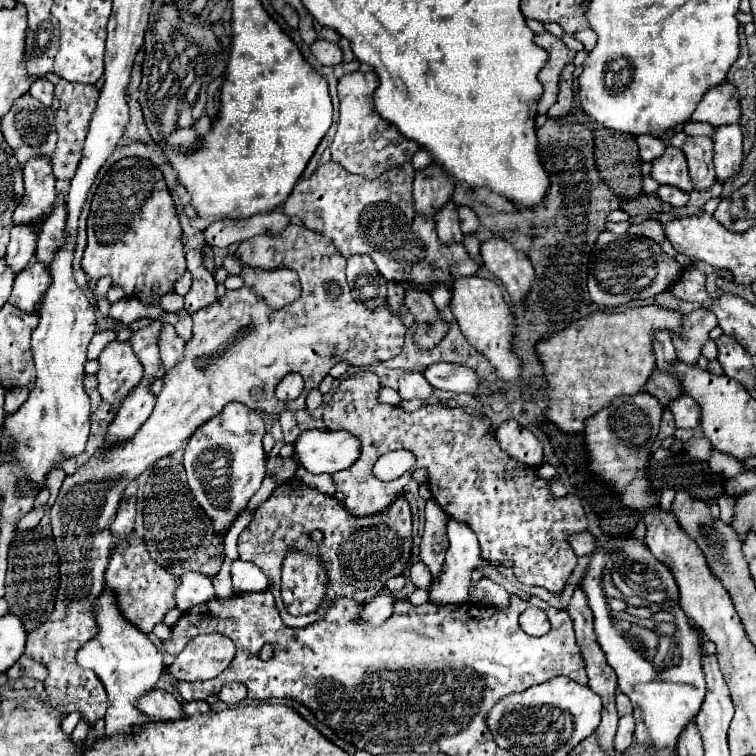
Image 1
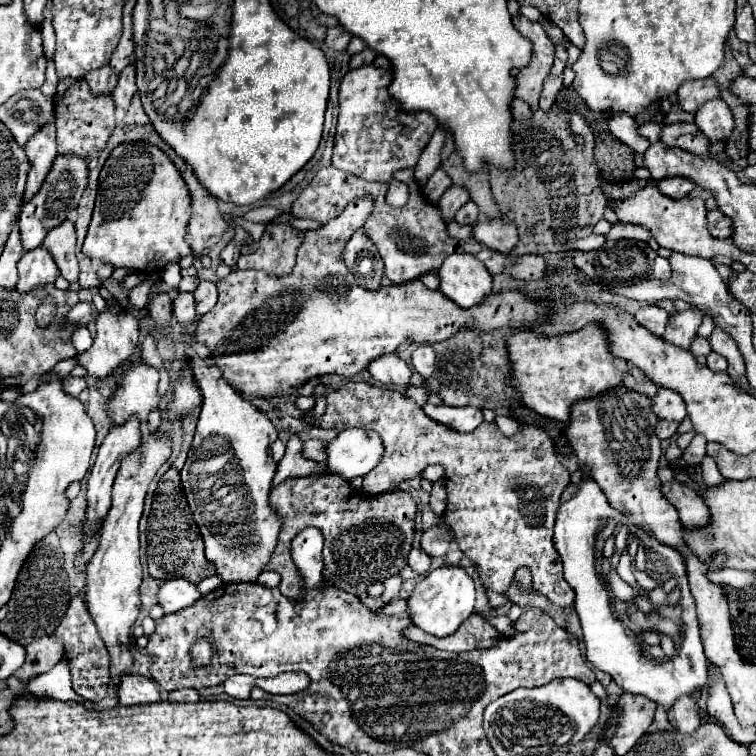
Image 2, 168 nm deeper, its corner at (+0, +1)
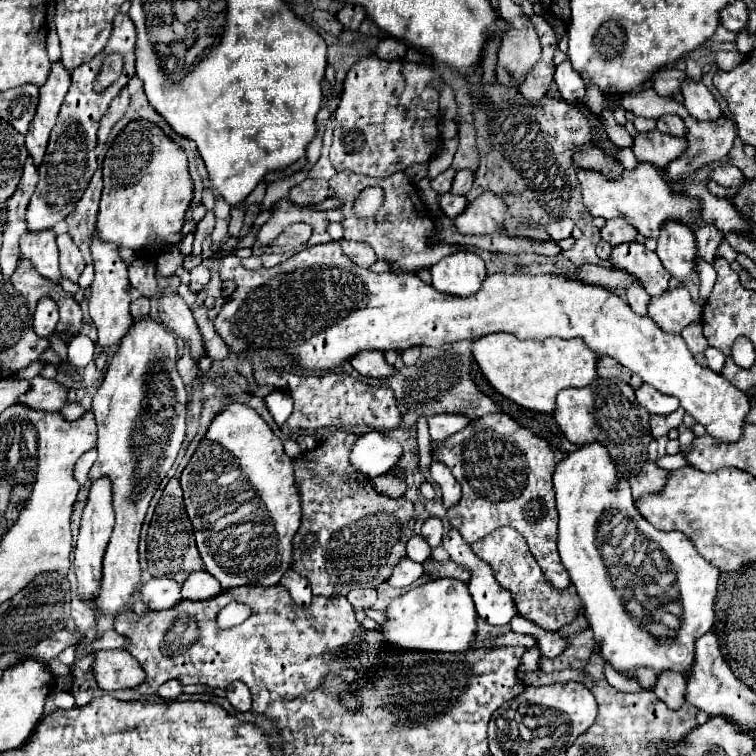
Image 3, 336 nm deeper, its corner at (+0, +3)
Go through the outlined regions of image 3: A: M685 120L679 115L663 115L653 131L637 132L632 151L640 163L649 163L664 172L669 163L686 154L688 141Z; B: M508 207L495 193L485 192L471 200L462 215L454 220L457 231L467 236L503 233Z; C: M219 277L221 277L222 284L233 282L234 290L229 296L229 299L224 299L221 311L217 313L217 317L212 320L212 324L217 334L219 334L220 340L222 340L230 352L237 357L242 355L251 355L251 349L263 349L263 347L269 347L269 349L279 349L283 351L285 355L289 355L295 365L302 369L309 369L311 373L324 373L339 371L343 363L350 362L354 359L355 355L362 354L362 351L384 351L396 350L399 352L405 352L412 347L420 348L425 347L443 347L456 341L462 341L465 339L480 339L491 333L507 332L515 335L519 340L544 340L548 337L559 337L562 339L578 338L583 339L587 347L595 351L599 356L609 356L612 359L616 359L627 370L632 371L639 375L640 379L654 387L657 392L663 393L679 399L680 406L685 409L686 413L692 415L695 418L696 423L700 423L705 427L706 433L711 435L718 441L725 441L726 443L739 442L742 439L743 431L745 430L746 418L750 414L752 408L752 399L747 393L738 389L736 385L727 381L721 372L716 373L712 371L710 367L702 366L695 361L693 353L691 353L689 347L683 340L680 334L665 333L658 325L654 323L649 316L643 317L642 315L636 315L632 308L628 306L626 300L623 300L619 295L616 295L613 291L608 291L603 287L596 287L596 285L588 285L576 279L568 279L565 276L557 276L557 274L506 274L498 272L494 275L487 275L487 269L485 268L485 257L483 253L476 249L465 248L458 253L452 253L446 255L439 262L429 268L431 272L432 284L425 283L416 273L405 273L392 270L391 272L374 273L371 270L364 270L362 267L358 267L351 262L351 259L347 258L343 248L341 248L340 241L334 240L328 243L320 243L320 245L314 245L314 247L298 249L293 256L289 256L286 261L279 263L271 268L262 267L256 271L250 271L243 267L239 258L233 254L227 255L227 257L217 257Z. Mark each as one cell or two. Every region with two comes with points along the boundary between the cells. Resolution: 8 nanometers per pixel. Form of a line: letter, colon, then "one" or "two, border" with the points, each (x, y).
A: two, border (655, 128), (660, 132), (684, 138)
B: one
C: two, border (487, 275), (479, 290), (474, 295), (465, 297), (440, 292), (432, 286), (432, 283)

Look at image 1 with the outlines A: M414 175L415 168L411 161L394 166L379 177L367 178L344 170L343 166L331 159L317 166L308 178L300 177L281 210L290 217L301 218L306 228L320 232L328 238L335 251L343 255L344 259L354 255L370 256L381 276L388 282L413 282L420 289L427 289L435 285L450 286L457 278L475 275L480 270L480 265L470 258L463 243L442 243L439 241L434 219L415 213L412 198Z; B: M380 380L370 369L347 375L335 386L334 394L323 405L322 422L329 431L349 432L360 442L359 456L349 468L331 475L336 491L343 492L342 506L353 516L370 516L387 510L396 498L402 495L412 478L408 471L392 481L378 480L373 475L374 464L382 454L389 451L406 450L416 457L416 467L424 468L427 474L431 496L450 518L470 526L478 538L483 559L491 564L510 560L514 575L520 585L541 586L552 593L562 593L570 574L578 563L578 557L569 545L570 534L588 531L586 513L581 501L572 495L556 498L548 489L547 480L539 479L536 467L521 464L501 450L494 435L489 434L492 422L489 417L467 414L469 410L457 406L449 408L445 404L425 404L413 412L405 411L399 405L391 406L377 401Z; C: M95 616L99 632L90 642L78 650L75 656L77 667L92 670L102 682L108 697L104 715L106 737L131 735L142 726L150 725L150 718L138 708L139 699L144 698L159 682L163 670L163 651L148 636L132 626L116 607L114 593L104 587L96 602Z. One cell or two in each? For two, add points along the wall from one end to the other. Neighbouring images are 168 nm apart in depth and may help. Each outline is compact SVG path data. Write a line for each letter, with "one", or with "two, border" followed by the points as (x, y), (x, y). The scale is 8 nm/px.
A: one
B: one
C: one

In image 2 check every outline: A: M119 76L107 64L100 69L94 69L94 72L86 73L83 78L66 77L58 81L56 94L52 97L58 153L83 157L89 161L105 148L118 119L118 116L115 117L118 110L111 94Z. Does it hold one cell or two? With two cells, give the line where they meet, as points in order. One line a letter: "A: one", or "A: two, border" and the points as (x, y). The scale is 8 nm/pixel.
A: two, border (83, 78), (92, 93), (110, 94)

